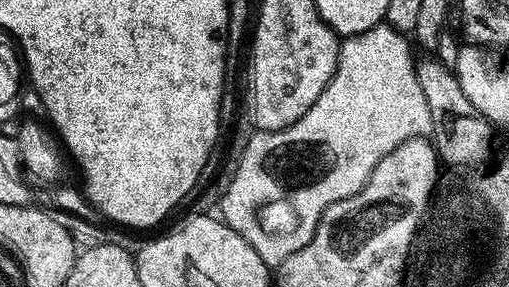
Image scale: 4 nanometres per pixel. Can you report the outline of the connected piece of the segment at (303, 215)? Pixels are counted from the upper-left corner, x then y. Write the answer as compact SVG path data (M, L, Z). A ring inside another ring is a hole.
M386 24L344 37L339 47L335 74L325 92L317 96L317 104L313 104L313 108L309 108L309 112L305 112L305 116L289 128L260 130L248 137L247 146L238 155L237 172L223 194L224 200L231 202L231 206L227 206L222 217L247 242L255 238L254 247L258 254L283 256L292 249L291 233L306 224L307 213L311 210L311 182L319 182L323 190L339 190L335 191L338 197L348 198L355 194L356 187L367 183L373 168L377 168L377 164L389 156L393 148L410 138L430 135L429 104L425 104L421 84L417 84L416 59L411 58L410 45L408 35ZM343 166L355 166L356 187L343 182L347 178L347 170Z

